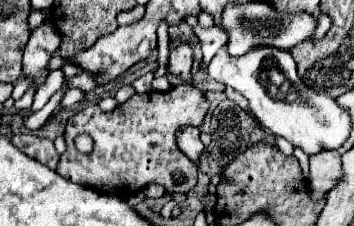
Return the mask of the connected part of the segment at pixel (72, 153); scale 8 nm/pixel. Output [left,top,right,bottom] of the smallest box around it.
[57,84,211,196]

